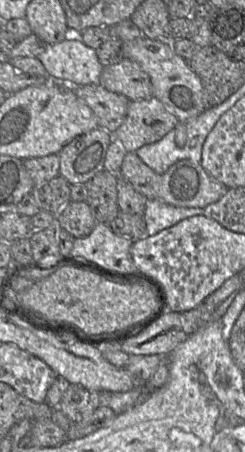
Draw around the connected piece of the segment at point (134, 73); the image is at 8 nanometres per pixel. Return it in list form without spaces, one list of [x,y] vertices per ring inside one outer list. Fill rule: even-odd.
[[[128,58],[104,67],[100,85],[127,97],[130,101],[153,97],[153,86],[149,75],[137,62]]]

